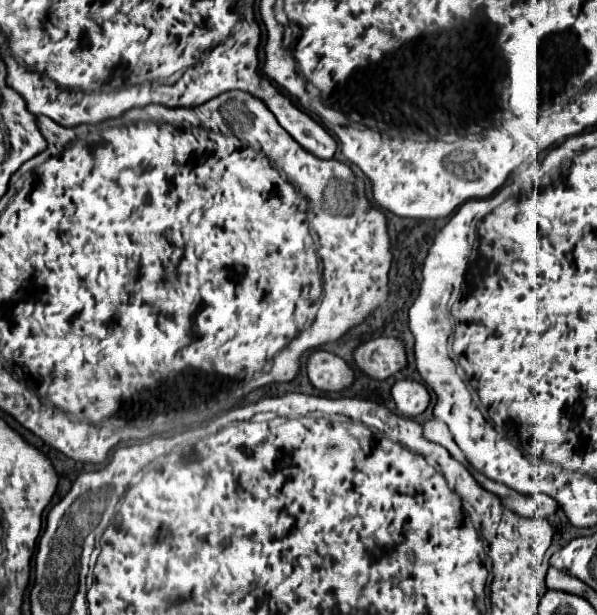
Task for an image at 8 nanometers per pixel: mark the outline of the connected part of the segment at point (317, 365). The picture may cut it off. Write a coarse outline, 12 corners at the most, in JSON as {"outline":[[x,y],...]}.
{"outline":[[316,350],[308,378],[324,392],[354,384],[352,368],[336,354]]}

